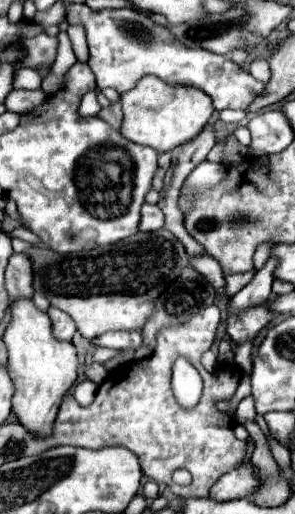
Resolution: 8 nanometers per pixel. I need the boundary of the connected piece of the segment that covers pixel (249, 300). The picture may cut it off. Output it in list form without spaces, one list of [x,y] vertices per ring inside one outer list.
[[[270,257],[264,263],[264,267],[252,277],[252,281],[230,299],[230,307],[228,307],[230,313],[240,313],[248,307],[262,305],[270,297],[272,281],[274,281],[274,265],[278,265],[278,261],[274,261],[274,257]]]

